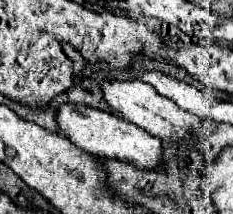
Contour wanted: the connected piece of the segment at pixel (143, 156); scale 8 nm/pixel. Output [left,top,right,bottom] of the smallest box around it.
[56,104,162,168]

